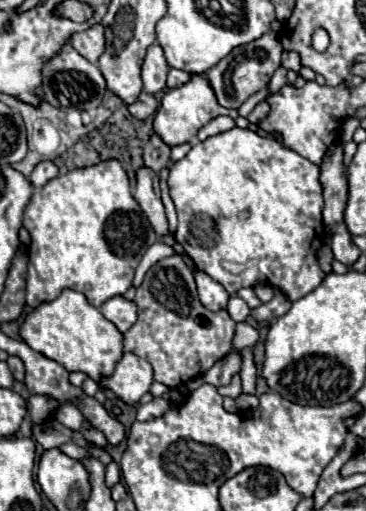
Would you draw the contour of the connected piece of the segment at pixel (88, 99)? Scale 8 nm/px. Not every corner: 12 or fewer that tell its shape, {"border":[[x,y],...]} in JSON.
{"border":[[70,43],[44,63],[42,97],[96,109],[106,83]]}

